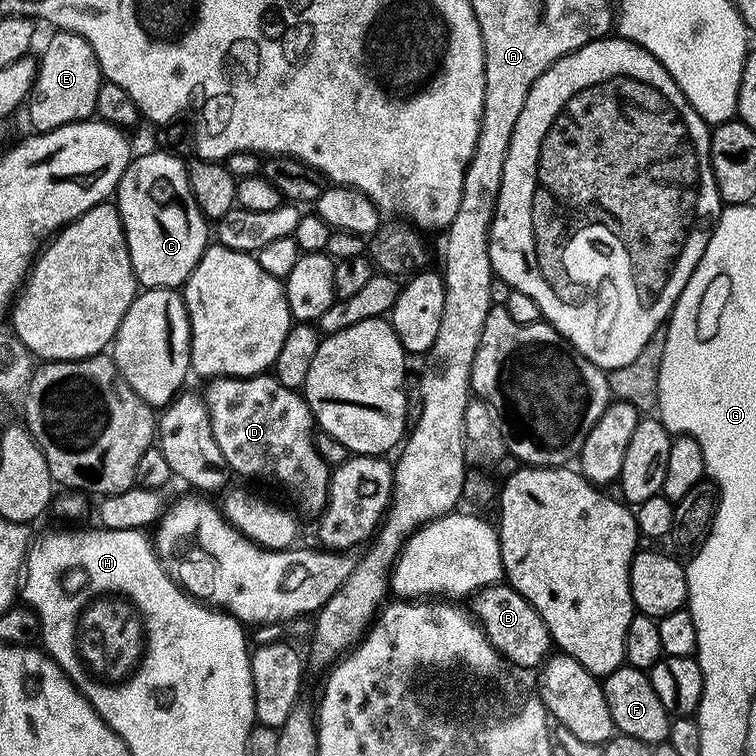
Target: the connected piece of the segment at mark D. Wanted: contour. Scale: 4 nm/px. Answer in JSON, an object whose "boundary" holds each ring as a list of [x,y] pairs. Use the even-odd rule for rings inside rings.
{"boundary":[[[267,375],[257,376],[252,378],[216,378],[211,381],[212,384],[206,391],[206,403],[208,405],[208,413],[212,416],[212,433],[214,438],[218,442],[218,446],[222,450],[224,455],[224,463],[229,469],[232,468],[240,476],[253,476],[256,480],[277,480],[290,495],[296,496],[296,504],[305,512],[308,516],[314,516],[314,518],[321,517],[326,507],[326,499],[328,498],[328,487],[331,484],[332,475],[330,473],[330,467],[326,461],[320,457],[320,452],[316,449],[316,444],[312,441],[312,424],[314,428],[314,417],[312,409],[305,397],[300,392],[292,392],[289,388],[283,388],[277,380],[269,378]],[[255,396],[268,396],[268,400],[264,400],[261,404],[256,404]]]}

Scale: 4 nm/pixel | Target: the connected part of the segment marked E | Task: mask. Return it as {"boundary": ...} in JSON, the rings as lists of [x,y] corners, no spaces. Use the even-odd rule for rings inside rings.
{"boundary":[[[57,31],[55,35],[44,48],[44,57],[39,57],[36,86],[26,108],[32,130],[38,134],[91,121],[96,116],[102,83],[100,62],[94,62],[90,42],[76,33]]]}

